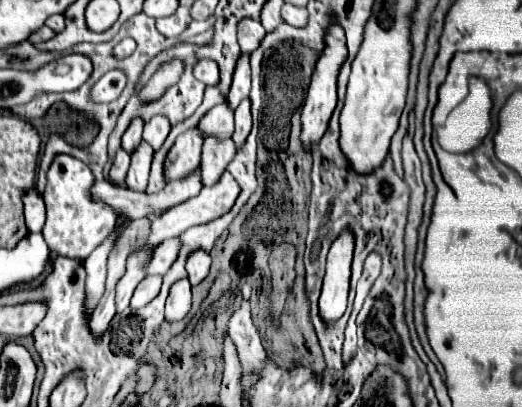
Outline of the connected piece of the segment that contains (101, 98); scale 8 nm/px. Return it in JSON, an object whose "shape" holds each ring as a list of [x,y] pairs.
{"shape":[[[109,70],[95,86],[91,92],[91,98],[97,102],[111,102],[115,100],[127,84],[127,76],[123,70]]]}

